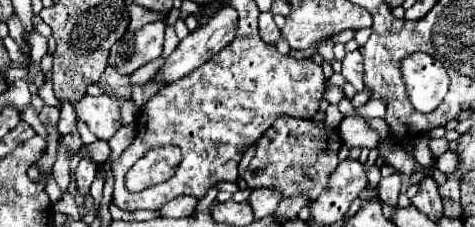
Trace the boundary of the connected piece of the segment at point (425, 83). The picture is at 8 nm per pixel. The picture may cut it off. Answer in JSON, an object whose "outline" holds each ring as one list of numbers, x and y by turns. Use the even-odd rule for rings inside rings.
{"outline":[[422,52,410,54,402,62,402,76,410,102,418,112,436,110,450,86,444,66,436,58]]}

